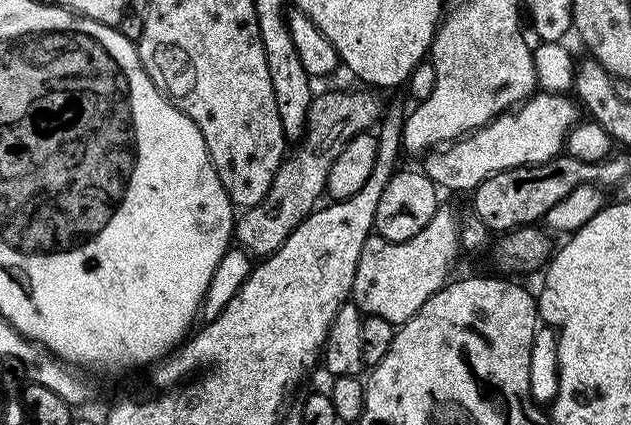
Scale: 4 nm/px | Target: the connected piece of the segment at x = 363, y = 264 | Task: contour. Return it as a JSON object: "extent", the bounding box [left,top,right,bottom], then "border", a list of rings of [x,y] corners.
{"extent":[350,209,461,325],"border":[[[440,209],[409,241],[394,243],[377,234],[371,236],[361,245],[361,257],[357,259],[357,273],[353,277],[350,298],[358,305],[364,316],[385,317],[385,321],[396,325],[408,323],[452,278],[451,266],[455,258],[461,255],[459,244],[461,223],[447,209]]]}

